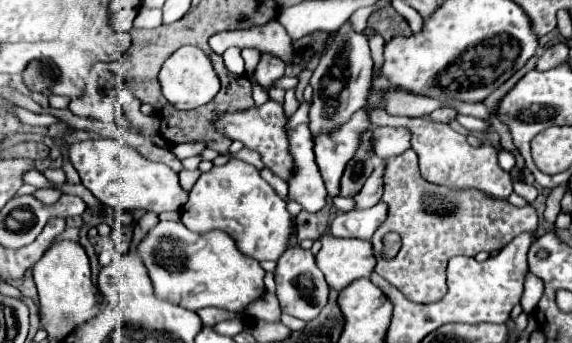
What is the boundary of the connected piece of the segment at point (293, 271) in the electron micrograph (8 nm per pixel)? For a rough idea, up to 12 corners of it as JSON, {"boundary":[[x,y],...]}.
{"boundary":[[286,249],[274,281],[284,313],[312,321],[328,285],[312,251]]}

